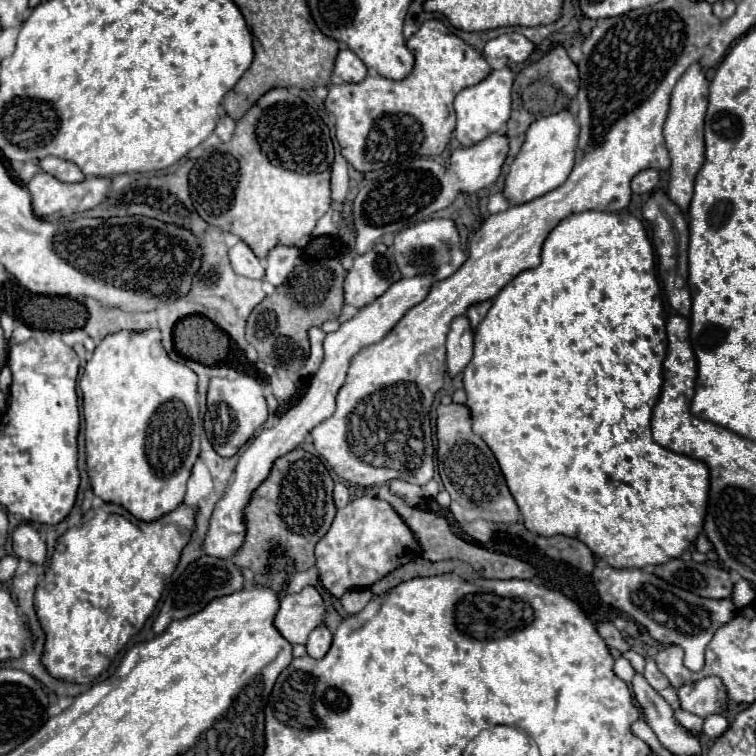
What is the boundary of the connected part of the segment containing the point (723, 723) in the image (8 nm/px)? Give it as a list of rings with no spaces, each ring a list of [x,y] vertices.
[[[712,714],[704,722],[704,734],[710,738],[718,738],[722,732],[726,732],[728,720],[722,714]]]

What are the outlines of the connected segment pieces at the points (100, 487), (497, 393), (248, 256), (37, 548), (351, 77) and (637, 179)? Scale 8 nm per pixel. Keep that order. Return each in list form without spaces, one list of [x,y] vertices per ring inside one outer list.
[[[122,330],[106,336],[96,346],[78,382],[86,422],[86,466],[96,496],[104,502],[120,504],[142,522],[154,522],[182,504],[186,482],[200,454],[202,424],[198,416],[196,382],[196,374],[188,366],[168,358],[160,342],[160,330]]]
[[[616,212],[572,214],[564,218],[544,240],[540,266],[520,272],[494,298],[492,308],[476,328],[474,356],[462,372],[462,384],[468,396],[466,406],[472,412],[474,432],[490,446],[490,450],[498,458],[506,484],[522,512],[524,526],[530,532],[546,538],[556,534],[578,538],[596,556],[600,556],[614,568],[648,568],[664,564],[670,558],[678,558],[702,532],[702,522],[706,514],[710,484],[706,464],[684,454],[674,454],[672,450],[666,450],[652,440],[650,416],[660,396],[662,362],[666,358],[666,320],[658,296],[660,288],[654,270],[654,250],[638,218],[634,218],[632,214]]]
[[[236,242],[228,250],[228,256],[230,256],[232,270],[236,274],[256,278],[256,280],[260,280],[264,276],[264,264],[254,256],[254,252],[244,242]]]
[[[20,524],[14,528],[12,546],[14,554],[22,560],[30,560],[32,564],[44,564],[46,560],[46,544],[32,524]]]
[[[348,48],[340,50],[336,56],[336,62],[334,62],[331,83],[358,83],[362,82],[364,78],[366,78],[366,66],[362,64],[362,60]]]
[[[642,170],[632,178],[632,192],[646,194],[652,192],[656,184],[658,184],[658,170]]]

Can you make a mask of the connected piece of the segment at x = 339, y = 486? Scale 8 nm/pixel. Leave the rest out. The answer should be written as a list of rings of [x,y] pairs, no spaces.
[[[336,482],[334,486],[334,504],[336,508],[344,508],[348,504],[348,488],[344,482]]]

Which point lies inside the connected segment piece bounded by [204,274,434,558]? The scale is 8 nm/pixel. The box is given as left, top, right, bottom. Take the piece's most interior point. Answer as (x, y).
(375, 320)

